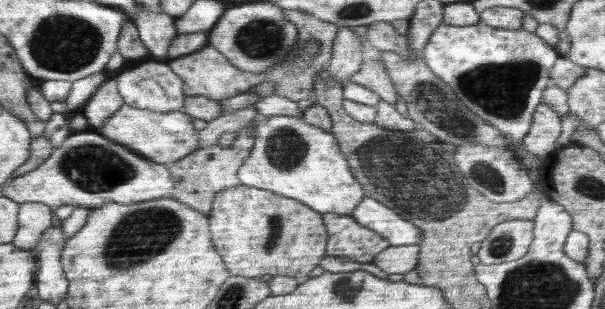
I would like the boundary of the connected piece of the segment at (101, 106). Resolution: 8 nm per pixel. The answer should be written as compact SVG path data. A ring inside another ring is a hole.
M117 73L109 74L104 84L94 95L87 101L84 106L84 116L89 122L89 129L100 132L102 125L110 118L120 107L124 105L122 97L116 89Z

